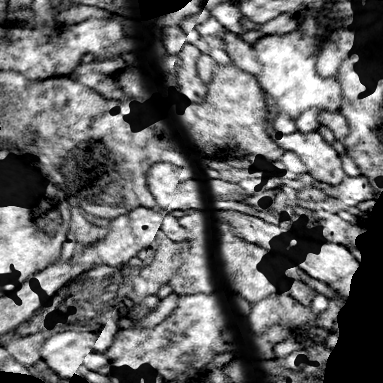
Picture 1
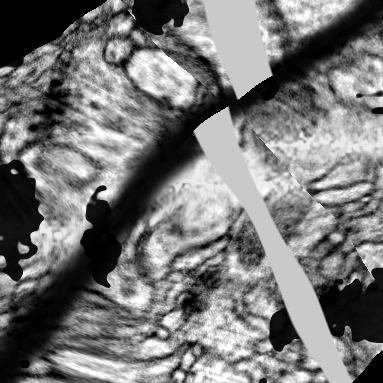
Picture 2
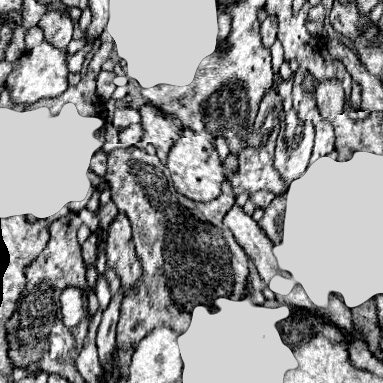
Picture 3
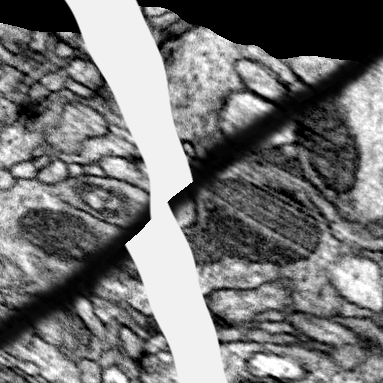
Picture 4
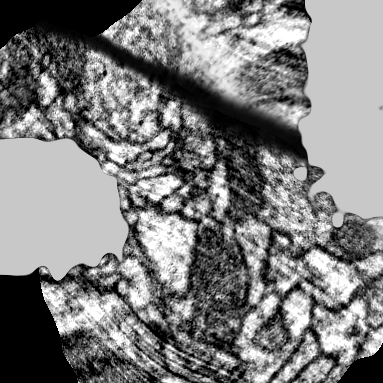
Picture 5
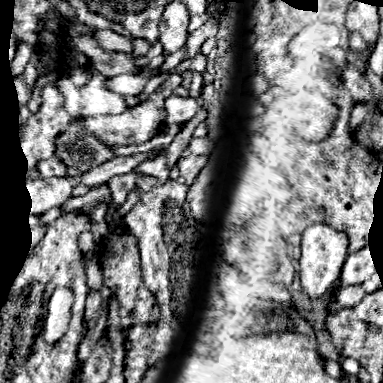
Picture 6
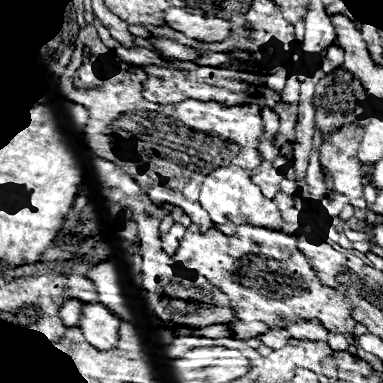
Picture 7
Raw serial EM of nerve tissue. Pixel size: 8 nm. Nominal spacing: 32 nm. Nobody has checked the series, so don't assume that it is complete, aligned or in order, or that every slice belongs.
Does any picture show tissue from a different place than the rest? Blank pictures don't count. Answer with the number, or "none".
5

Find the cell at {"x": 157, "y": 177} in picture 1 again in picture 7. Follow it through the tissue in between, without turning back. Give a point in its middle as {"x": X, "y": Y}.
{"x": 227, "y": 193}

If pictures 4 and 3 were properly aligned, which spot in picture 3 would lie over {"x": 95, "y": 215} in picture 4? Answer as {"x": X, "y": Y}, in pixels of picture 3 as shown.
{"x": 279, "y": 136}

